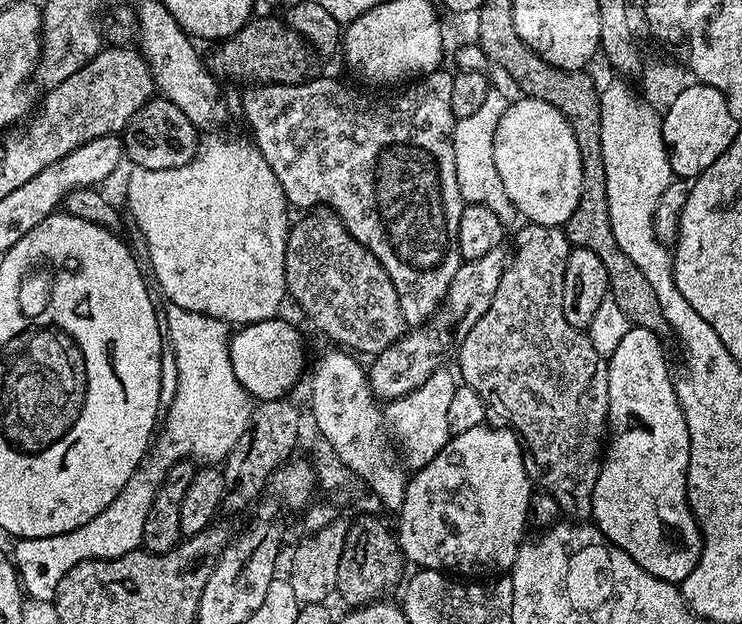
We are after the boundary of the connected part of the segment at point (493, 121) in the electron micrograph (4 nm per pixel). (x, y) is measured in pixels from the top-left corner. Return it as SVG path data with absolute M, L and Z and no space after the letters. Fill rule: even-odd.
M496 90L489 91L486 102L470 114L470 118L457 120L452 132L454 146L454 166L458 174L458 190L462 194L465 205L481 204L486 210L492 210L498 222L506 230L516 230L521 227L522 217L514 202L510 202L510 194L506 194L506 186L502 186L502 178L498 178L498 166L494 166L494 134L498 130L498 122L502 114L506 114L509 97L504 97Z

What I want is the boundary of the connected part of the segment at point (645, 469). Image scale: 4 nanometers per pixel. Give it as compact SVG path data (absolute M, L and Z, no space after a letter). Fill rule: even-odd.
M632 326L612 356L607 357L606 420L610 425L610 443L600 466L598 482L594 482L591 519L604 539L630 554L642 570L679 585L698 566L704 553L704 538L698 517L688 502L688 423L676 397L674 376L670 368L668 372L668 360L660 338L648 328Z

